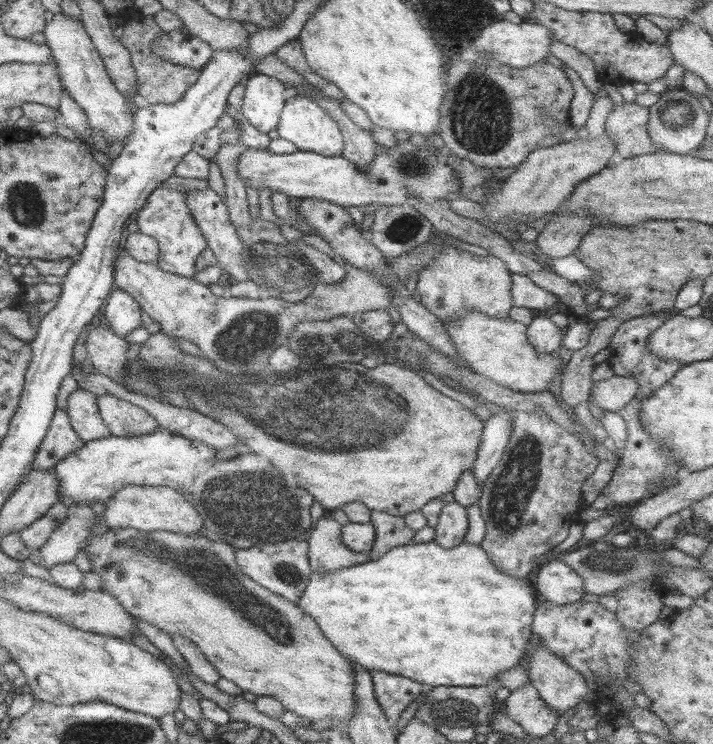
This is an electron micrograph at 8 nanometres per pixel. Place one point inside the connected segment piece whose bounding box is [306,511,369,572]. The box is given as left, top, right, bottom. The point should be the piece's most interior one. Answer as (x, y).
(326, 551)

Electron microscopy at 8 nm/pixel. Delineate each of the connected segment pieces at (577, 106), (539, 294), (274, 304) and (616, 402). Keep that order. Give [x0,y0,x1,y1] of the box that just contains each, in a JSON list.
[[563,65,597,130],[511,274,558,310],[114,252,392,374],[589,375,640,413]]

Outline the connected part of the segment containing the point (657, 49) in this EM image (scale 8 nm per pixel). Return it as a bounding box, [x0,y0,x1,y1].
[525,2,674,84]

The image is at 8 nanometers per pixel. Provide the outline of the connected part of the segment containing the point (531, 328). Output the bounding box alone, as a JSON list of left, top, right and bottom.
[527,317,562,353]

